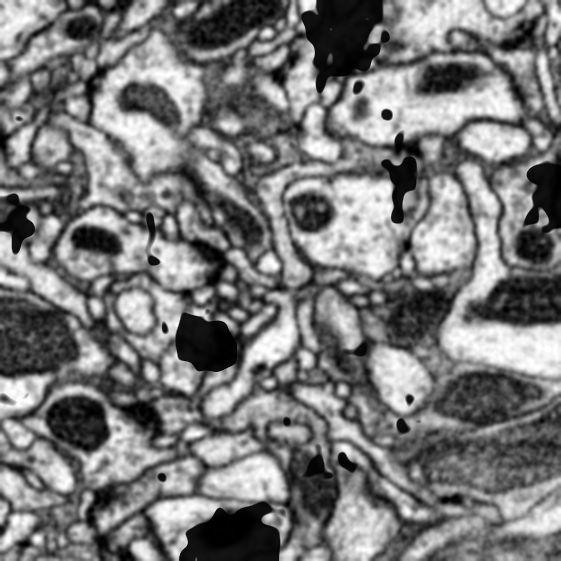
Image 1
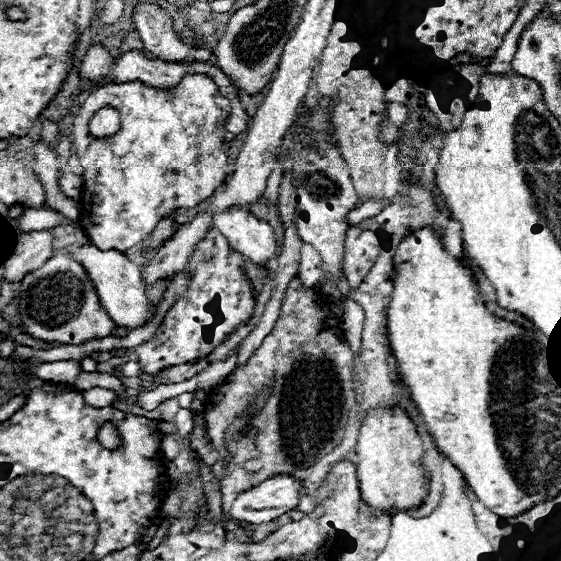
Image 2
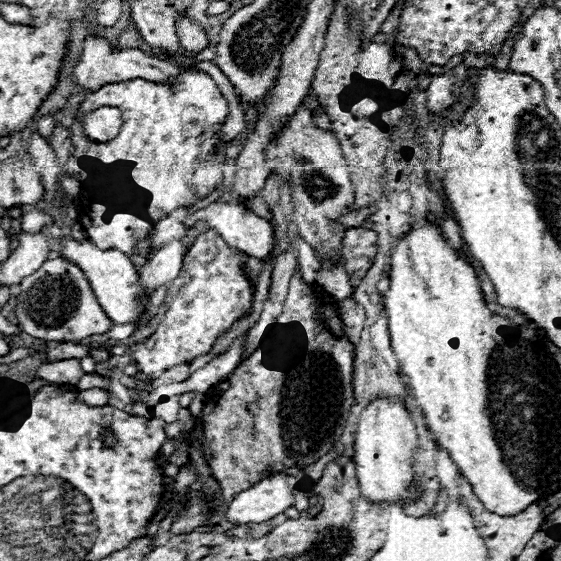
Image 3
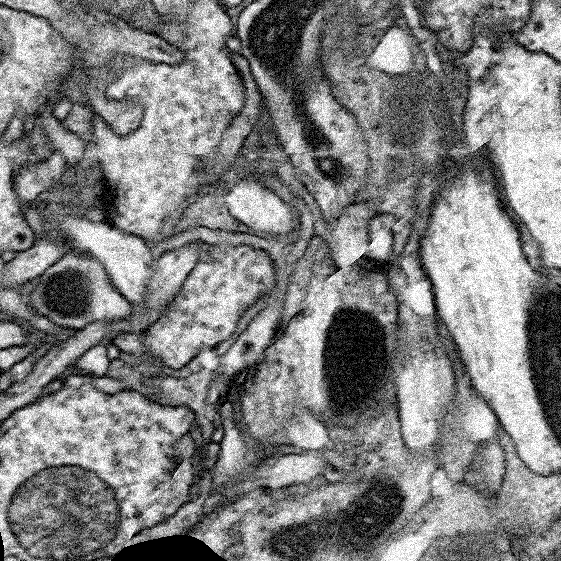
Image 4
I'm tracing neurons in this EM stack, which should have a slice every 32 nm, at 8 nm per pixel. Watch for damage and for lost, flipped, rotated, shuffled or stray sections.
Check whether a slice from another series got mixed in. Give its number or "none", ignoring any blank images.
1

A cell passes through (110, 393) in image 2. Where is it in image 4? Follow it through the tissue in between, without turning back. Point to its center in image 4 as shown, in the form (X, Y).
(112, 386)

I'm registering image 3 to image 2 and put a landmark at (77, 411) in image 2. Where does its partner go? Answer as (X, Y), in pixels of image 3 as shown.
(77, 411)

